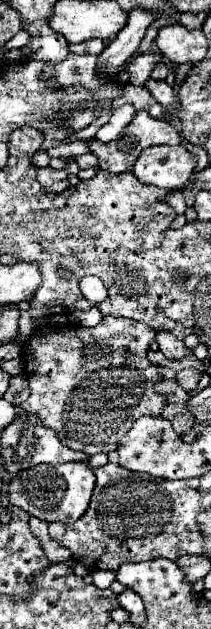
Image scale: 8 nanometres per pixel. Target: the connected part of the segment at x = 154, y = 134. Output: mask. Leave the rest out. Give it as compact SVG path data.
M137 112L135 118L131 120L131 124L125 128L125 132L119 136L119 140L111 142L111 144L103 144L99 140L91 140L91 150L93 154L99 158L99 168L101 170L109 170L109 172L127 172L133 166L133 160L139 158L139 154L149 148L149 146L159 146L159 144L167 144L167 146L175 146L181 144L181 134L177 132L177 128L167 122L167 120L155 120L151 118L147 112Z

